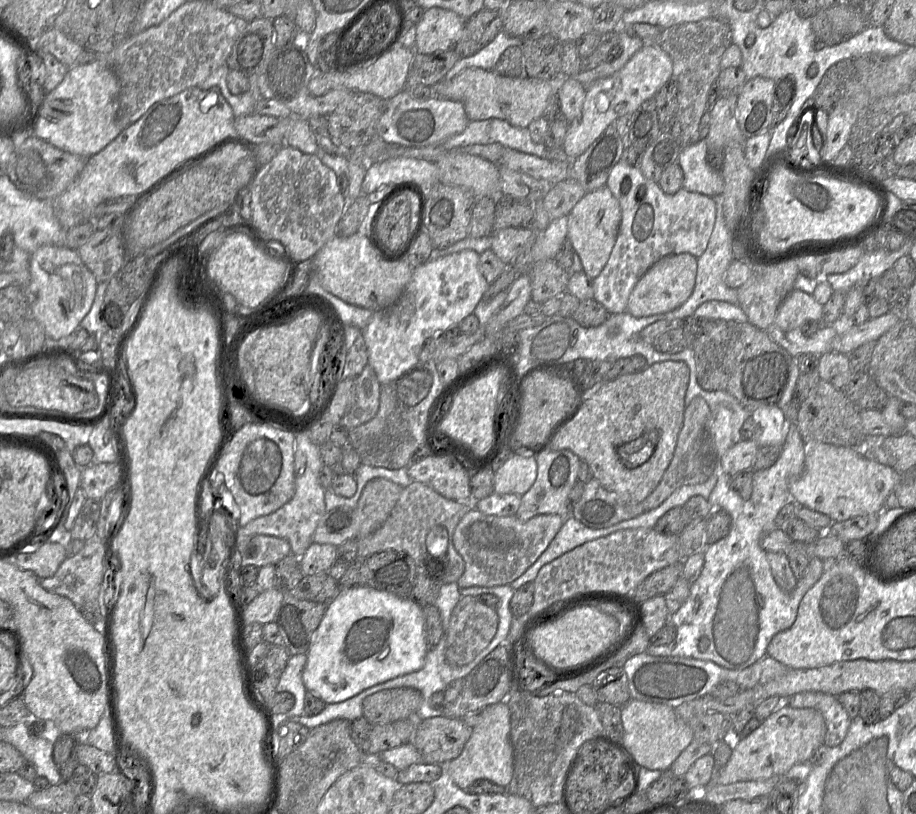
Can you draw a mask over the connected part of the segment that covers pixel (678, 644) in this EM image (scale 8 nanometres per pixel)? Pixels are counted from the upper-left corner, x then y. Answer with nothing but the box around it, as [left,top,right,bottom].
[510,424,824,670]

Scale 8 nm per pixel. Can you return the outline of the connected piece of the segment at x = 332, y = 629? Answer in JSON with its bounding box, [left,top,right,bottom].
[302,588,427,704]

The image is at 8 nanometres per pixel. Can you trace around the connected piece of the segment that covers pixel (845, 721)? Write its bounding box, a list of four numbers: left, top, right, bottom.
[784,692,851,747]

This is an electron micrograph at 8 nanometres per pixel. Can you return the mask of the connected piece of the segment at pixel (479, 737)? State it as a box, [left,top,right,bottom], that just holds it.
[441,701,513,791]

